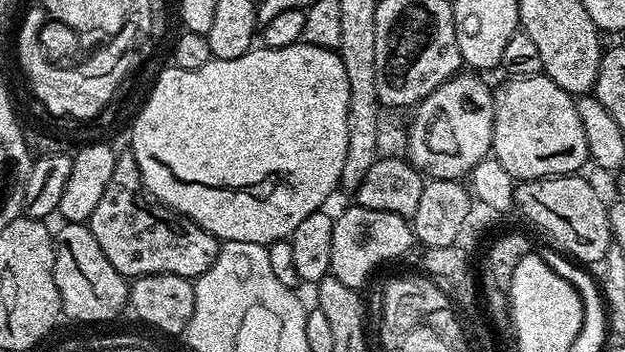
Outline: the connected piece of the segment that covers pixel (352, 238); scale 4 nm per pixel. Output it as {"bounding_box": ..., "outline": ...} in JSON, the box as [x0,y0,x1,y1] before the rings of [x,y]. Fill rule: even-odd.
{"bounding_box":[330,203,415,290],"outline":[[[351,203],[342,214],[334,217],[330,272],[336,279],[340,279],[340,283],[361,290],[362,284],[369,279],[370,272],[377,265],[404,256],[415,241],[411,222],[407,218],[392,211],[372,211],[372,207]]]}

